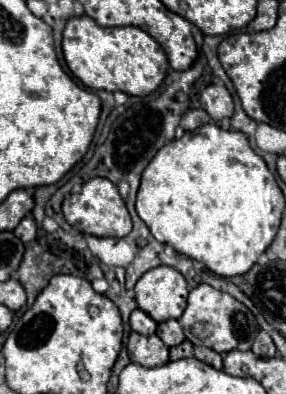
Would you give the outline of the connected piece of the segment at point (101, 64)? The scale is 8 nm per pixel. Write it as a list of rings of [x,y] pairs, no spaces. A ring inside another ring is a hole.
[[[89,16],[71,18],[63,32],[63,56],[73,72],[85,86],[95,90],[125,92],[131,96],[147,96],[165,80],[169,62],[163,48],[141,28],[121,26],[103,28]]]

